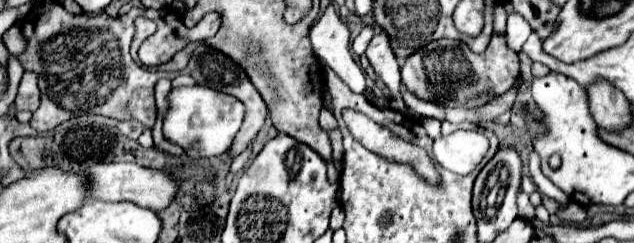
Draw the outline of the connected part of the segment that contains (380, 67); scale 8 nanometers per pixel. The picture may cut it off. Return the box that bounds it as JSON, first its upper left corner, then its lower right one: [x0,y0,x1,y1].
[366,33,406,113]

